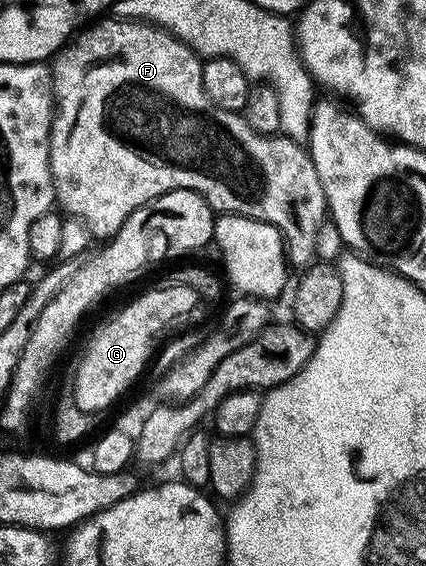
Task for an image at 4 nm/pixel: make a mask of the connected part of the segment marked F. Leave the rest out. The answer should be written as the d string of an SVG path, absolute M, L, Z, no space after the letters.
M106 17L87 26L52 63L56 110L54 128L50 134L50 160L57 206L63 207L61 210L69 218L82 222L95 240L109 241L120 233L120 229L124 229L128 217L132 217L132 213L136 213L141 207L146 207L152 201L173 191L194 191L204 196L206 204L223 216L238 215L241 218L255 219L257 222L267 223L282 231L288 248L289 262L295 268L298 266L298 269L311 266L318 259L316 237L320 237L320 229L328 221L328 208L324 185L320 185L320 173L316 173L316 165L310 157L309 150L285 137L261 136L248 125L245 114L214 107L208 93L204 93L203 66L203 60L187 43L182 43L170 32L163 31L161 27L137 21L123 21L117 17Z

